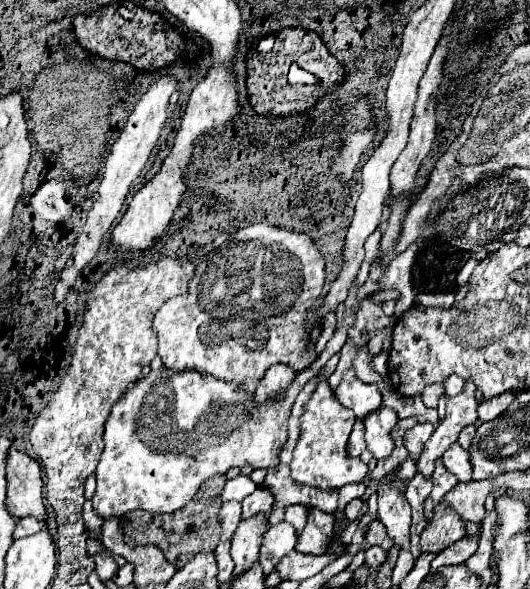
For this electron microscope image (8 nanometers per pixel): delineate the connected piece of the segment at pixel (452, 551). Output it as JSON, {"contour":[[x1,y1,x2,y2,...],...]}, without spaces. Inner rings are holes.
{"contour":[[482,529,478,531,478,535,466,535,464,539,456,541,454,545,446,547,440,555,434,557,432,561,432,571,436,571,440,565,460,565,466,563,466,559,476,551,478,547,478,537,480,537]]}

